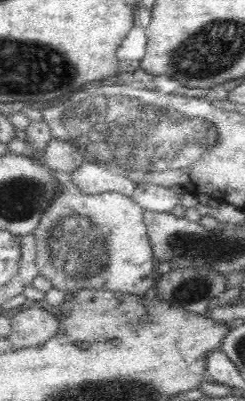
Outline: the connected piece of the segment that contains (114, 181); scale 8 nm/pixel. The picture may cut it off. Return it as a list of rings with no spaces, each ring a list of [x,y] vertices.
[[[84,161],[73,173],[71,181],[85,194],[117,192],[132,197],[135,183],[122,175],[105,169],[96,161]]]

